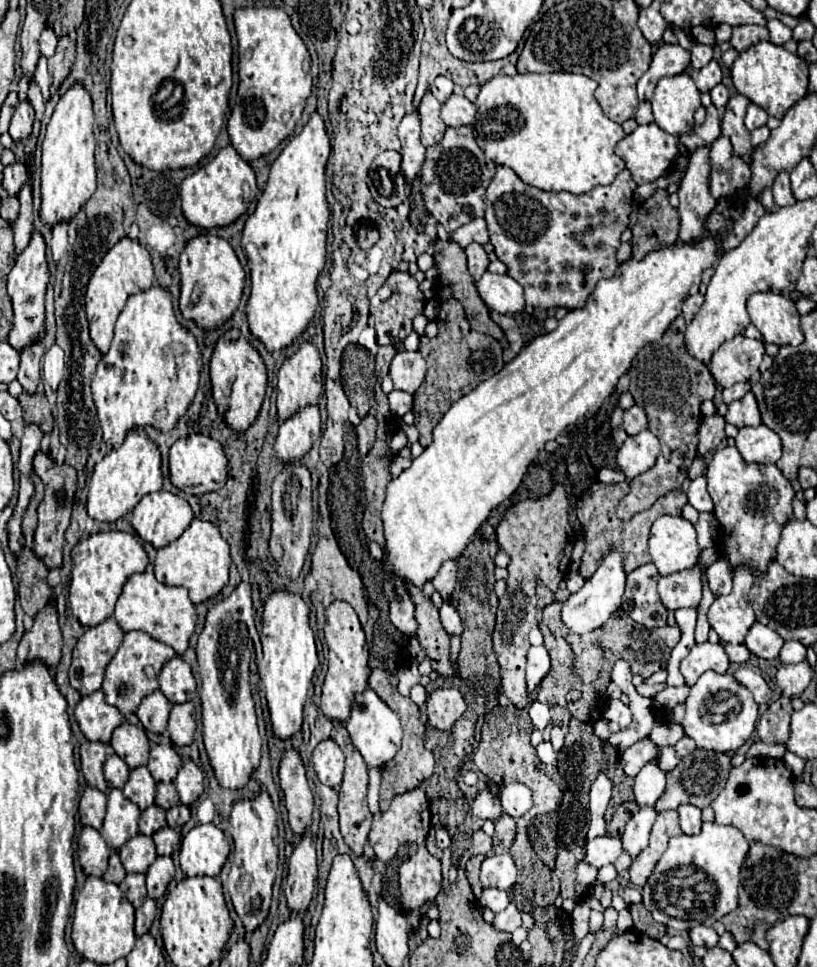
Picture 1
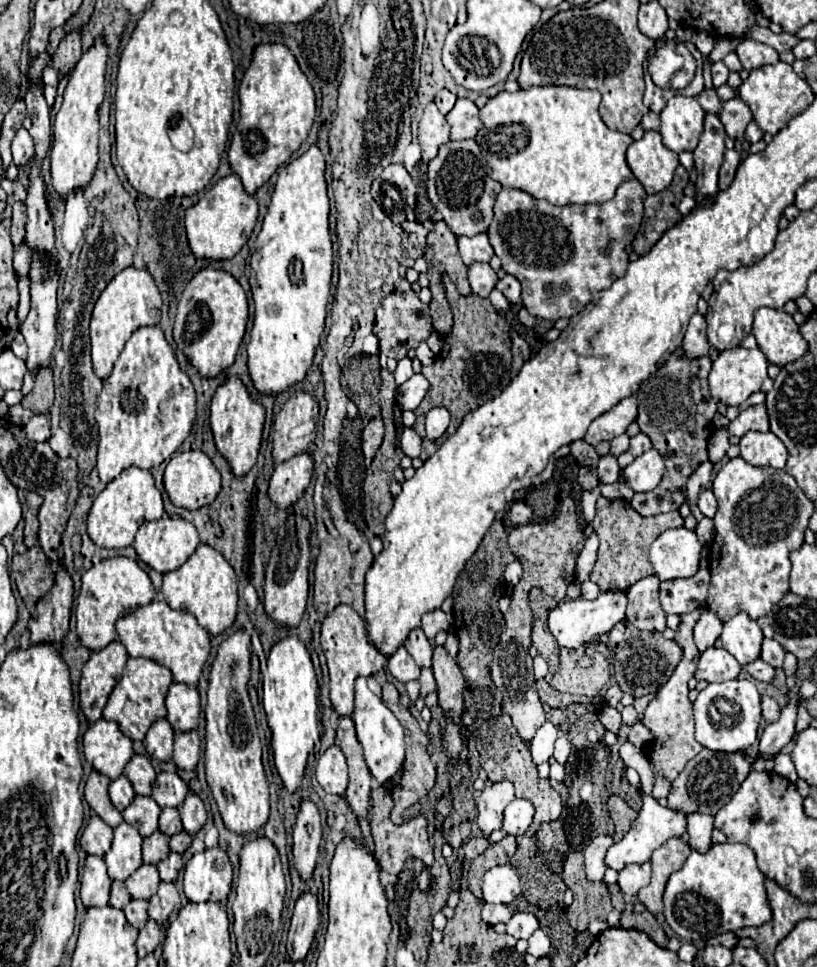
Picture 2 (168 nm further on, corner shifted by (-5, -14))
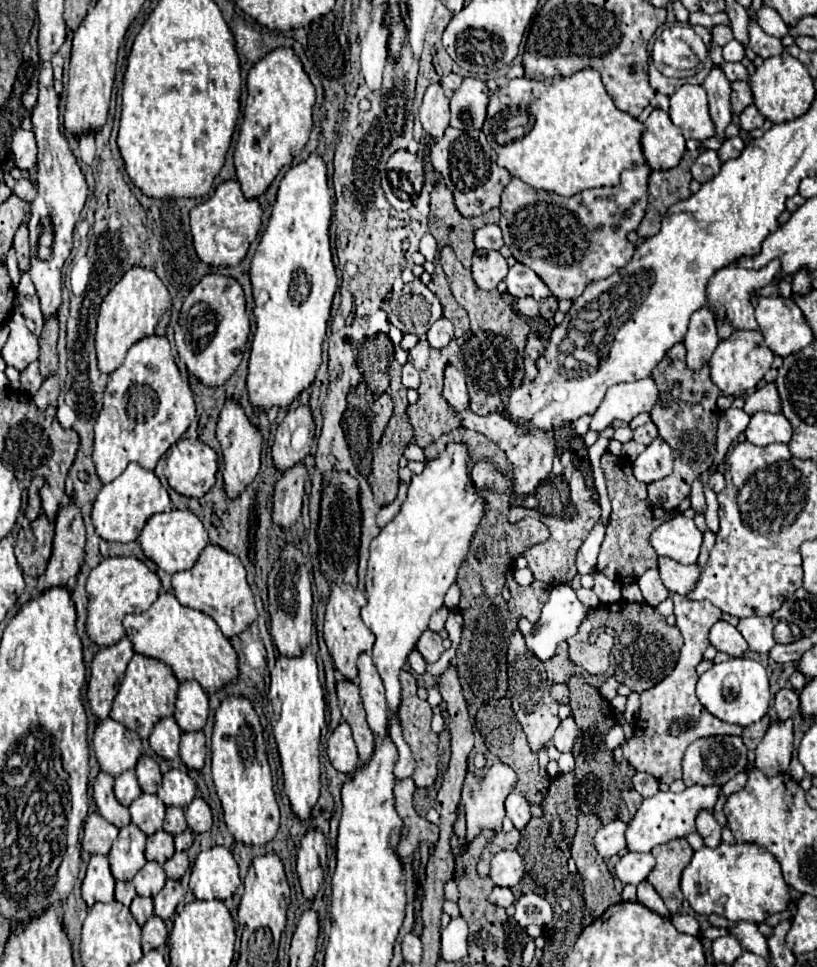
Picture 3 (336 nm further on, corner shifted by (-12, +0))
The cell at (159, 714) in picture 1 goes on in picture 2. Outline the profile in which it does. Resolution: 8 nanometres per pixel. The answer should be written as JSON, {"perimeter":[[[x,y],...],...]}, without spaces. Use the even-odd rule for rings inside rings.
{"perimeter":[[[167,718],[155,720],[145,738],[145,748],[147,748],[149,756],[153,756],[155,760],[171,760],[173,736],[175,736],[175,730],[171,728]]]}

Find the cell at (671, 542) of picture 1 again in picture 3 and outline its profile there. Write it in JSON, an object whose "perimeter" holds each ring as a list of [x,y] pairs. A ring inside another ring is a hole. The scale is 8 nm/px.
{"perimeter":[[[678,514],[652,532],[650,544],[660,556],[668,556],[680,564],[694,564],[700,552],[702,532],[692,518]]]}

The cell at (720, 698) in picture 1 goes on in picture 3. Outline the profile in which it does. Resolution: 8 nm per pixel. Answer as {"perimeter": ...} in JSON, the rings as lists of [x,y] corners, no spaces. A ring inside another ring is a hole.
{"perimeter":[[[734,658],[728,662],[714,664],[708,672],[704,672],[696,684],[696,694],[706,710],[710,710],[716,718],[750,726],[758,722],[768,712],[770,702],[770,690],[768,690],[768,674],[766,668],[750,658]]]}

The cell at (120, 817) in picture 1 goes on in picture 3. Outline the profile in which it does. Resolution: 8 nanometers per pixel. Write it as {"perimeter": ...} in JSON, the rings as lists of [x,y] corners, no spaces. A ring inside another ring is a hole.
{"perimeter":[[[128,824],[126,828],[120,830],[108,860],[110,860],[110,870],[116,880],[132,880],[136,872],[146,864],[144,858],[144,846],[146,846],[146,834],[134,826]]]}

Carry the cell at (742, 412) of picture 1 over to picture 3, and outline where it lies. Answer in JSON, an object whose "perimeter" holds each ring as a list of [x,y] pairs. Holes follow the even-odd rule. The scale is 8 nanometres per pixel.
{"perimeter":[[[766,384],[766,386],[758,388],[754,394],[748,396],[744,412],[746,414],[756,414],[760,410],[764,410],[764,412],[782,412],[776,384]]]}

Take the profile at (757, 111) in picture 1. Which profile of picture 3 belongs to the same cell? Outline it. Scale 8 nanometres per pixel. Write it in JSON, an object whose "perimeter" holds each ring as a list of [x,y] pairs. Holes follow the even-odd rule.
{"perimeter":[[[748,106],[740,116],[738,116],[738,124],[742,130],[754,130],[754,128],[762,128],[764,118],[760,116],[760,112],[756,110],[756,106]]]}

